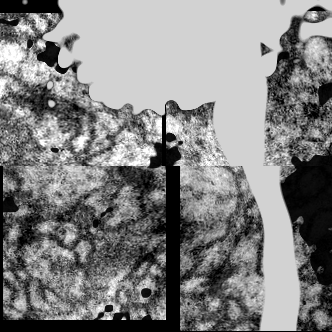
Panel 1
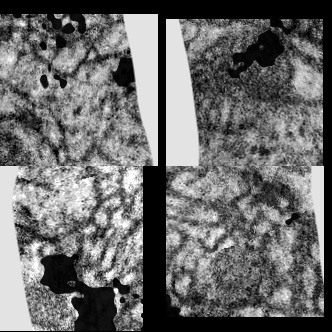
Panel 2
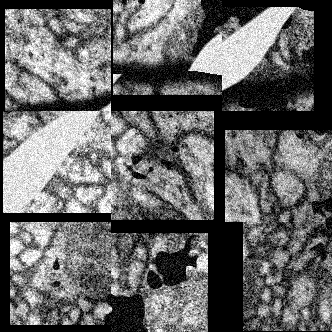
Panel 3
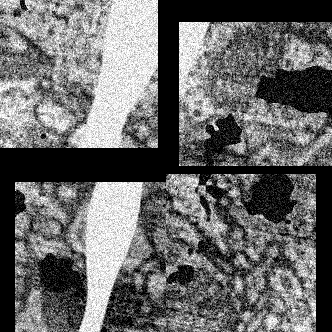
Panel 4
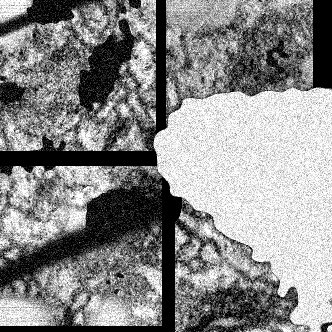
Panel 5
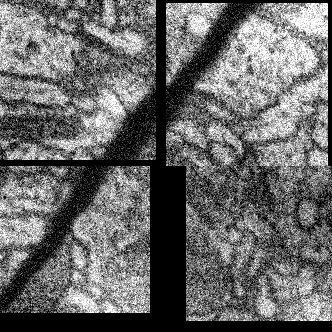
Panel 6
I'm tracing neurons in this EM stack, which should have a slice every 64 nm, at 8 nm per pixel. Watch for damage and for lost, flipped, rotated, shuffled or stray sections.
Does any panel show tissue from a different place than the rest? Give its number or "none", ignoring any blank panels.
none

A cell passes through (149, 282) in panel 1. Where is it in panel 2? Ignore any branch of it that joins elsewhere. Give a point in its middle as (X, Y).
(310, 277)

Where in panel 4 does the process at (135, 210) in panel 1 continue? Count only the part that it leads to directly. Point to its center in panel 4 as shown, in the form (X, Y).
(186, 299)

